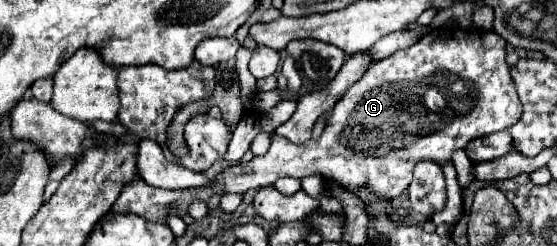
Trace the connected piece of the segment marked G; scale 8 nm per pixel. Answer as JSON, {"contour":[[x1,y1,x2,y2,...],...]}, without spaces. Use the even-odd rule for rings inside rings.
{"contour":[[435,28,423,34,417,44,371,64,363,78,335,104,319,138,291,144,275,134,265,156,247,164,231,164,217,174,217,184,207,192,167,192,135,180,123,188,113,210,167,222,171,214,187,212,193,198,207,202,213,194,245,194,271,186,283,176,305,178,309,174,335,178,345,188,367,186,371,192,395,200,411,182,415,160,429,158,441,166,451,160,453,150,465,148,475,136,499,132,499,128,509,128,519,120,521,104,511,84,505,54,505,40,491,30]]}

